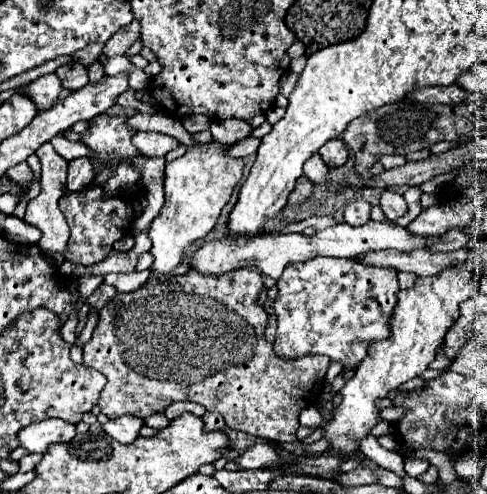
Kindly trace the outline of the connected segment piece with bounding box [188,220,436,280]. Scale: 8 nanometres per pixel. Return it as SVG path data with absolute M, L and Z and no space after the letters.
M366 222L362 226L350 226L350 224L336 224L326 230L316 232L314 236L304 234L258 234L256 238L248 236L226 236L220 240L206 240L192 256L190 268L200 274L226 274L230 270L238 270L244 266L256 266L262 274L278 280L288 264L294 262L306 262L316 256L332 256L332 258L356 258L358 254L370 252L370 250L418 250L428 248L436 242L436 238L416 238L414 234L406 234L406 228L392 226L390 222Z

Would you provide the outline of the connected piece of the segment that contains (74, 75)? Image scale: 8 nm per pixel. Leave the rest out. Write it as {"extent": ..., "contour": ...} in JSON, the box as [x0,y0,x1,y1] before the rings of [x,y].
{"extent":[54,62,88,90],"contour":[[[70,62],[66,66],[60,66],[54,74],[60,78],[62,88],[66,88],[66,90],[78,90],[88,84],[88,72],[78,62]]]}

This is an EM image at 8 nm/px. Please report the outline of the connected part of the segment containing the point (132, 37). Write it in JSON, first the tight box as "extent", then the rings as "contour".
{"extent":[102,20,140,58],"contour":[[[132,20],[130,26],[124,26],[122,30],[118,30],[118,34],[114,34],[114,38],[110,38],[110,42],[104,44],[102,54],[108,56],[108,58],[110,58],[110,56],[118,56],[118,54],[124,56],[126,50],[138,40],[138,30],[140,30],[138,22]]]}

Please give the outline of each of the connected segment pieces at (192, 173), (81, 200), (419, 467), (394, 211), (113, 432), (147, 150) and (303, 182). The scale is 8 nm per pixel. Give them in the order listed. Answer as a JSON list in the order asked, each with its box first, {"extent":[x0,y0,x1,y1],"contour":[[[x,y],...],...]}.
[{"extent":[150,140,244,274],"contour":[[[212,140],[208,144],[198,144],[186,150],[184,156],[178,160],[172,160],[166,164],[164,172],[164,206],[160,214],[154,218],[150,226],[150,240],[152,240],[152,256],[154,256],[154,266],[156,272],[160,274],[170,274],[176,270],[176,266],[182,260],[182,252],[192,246],[196,240],[202,240],[206,236],[222,208],[232,196],[234,186],[242,178],[242,168],[244,162],[240,158],[232,158],[226,154],[228,146]]]},{"extent":[60,188,132,264],"contour":[[[84,188],[70,196],[60,198],[60,210],[70,226],[70,240],[64,258],[74,264],[96,264],[102,262],[110,252],[112,244],[130,232],[132,228],[132,206],[120,198],[102,198],[102,188]]]},{"extent":[406,458,428,476],"contour":[[[416,458],[416,460],[406,460],[406,474],[408,476],[420,476],[428,470],[428,460],[422,460],[422,458]]]},{"extent":[380,190,408,220],"contour":[[[384,190],[382,192],[382,196],[380,196],[380,208],[382,208],[382,212],[386,214],[388,220],[396,220],[398,216],[406,214],[406,210],[408,210],[404,198],[400,194],[392,192],[392,190]]]},{"extent":[102,416,144,444],"contour":[[[122,416],[118,420],[108,420],[106,424],[102,424],[104,432],[122,444],[134,442],[140,436],[142,426],[144,426],[142,418],[134,418],[134,416]]]},{"extent":[132,132,178,158],"contour":[[[138,132],[132,138],[134,146],[140,150],[140,154],[148,156],[148,158],[156,158],[156,156],[166,156],[170,150],[174,150],[178,146],[178,140],[166,134],[158,134],[158,132]]]},{"extent":[288,176,312,206],"contour":[[[302,176],[298,182],[296,182],[296,188],[294,188],[294,192],[290,194],[290,200],[288,200],[288,206],[294,206],[294,204],[300,204],[302,200],[306,200],[306,198],[310,198],[310,192],[312,192],[312,182],[306,178],[306,176]]]}]

